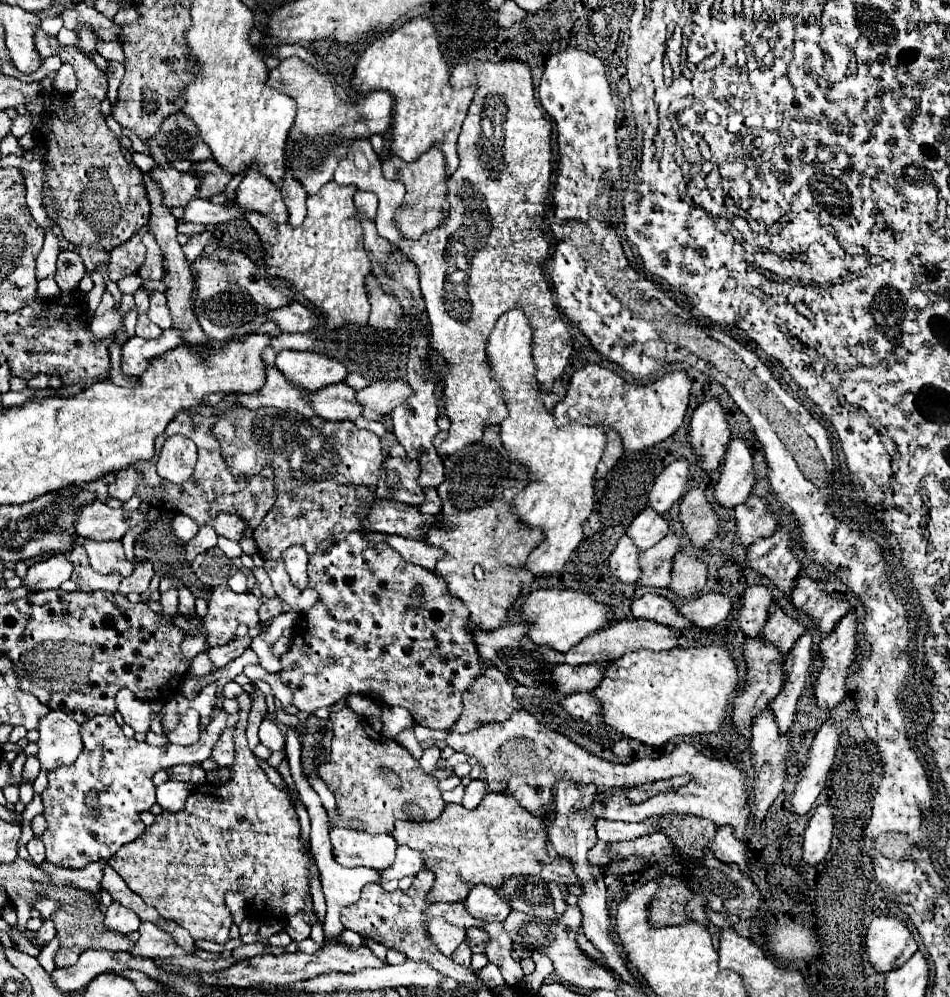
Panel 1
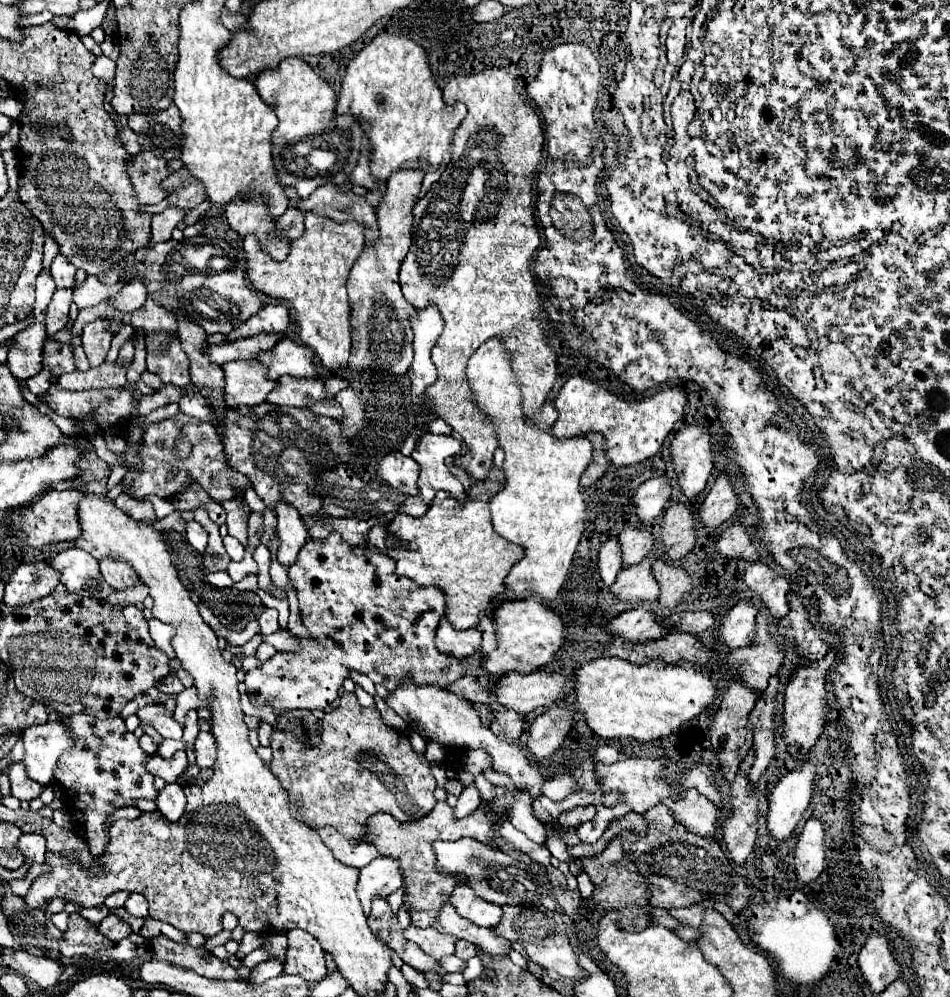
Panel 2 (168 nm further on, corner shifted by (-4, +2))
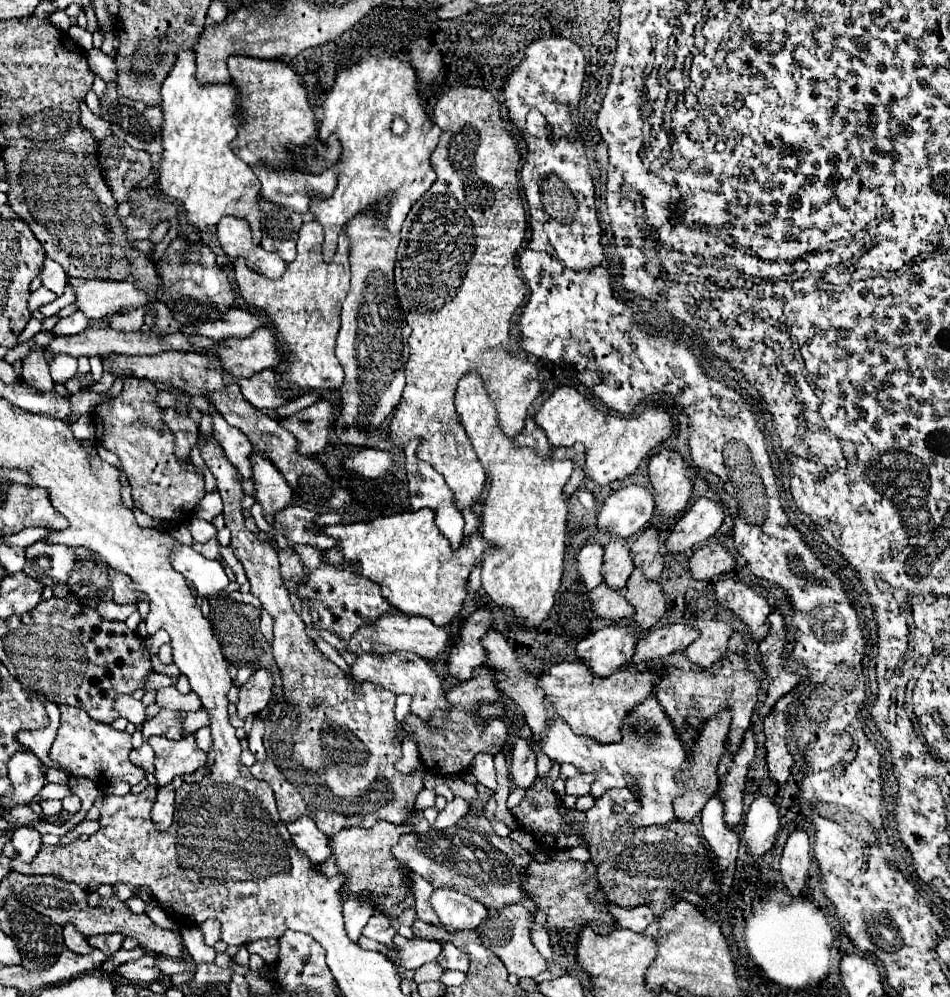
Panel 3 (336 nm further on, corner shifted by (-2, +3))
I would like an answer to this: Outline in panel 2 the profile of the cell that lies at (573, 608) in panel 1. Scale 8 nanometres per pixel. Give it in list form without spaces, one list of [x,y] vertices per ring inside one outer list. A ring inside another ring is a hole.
[[[535,599],[505,601],[493,611],[493,619],[497,623],[497,629],[495,629],[497,647],[489,655],[483,655],[483,661],[481,661],[481,667],[489,675],[501,675],[509,671],[517,671],[517,673],[537,671],[563,645],[565,633],[567,633],[563,619],[551,609],[547,609],[545,605],[537,603]]]

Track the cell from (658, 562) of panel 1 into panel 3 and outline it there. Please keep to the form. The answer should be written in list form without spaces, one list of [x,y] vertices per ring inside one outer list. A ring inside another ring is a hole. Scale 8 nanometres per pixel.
[[[605,582],[589,592],[589,600],[595,606],[595,614],[601,618],[609,618],[617,622],[623,618],[631,618],[635,614],[635,606],[629,604],[623,592],[609,588]]]

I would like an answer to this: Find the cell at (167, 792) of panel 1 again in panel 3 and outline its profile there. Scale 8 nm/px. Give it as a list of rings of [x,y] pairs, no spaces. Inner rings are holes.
[[[167,784],[157,792],[157,802],[153,806],[151,818],[159,830],[167,830],[173,822],[173,812],[175,812],[175,788],[173,784]]]

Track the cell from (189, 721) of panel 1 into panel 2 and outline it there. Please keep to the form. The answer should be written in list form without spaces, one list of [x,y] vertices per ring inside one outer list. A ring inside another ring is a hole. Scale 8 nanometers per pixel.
[[[147,705],[147,707],[141,707],[141,709],[137,709],[137,717],[139,717],[139,721],[143,725],[153,727],[163,737],[181,739],[181,735],[183,735],[183,727],[173,719],[171,711],[167,711],[165,705]]]

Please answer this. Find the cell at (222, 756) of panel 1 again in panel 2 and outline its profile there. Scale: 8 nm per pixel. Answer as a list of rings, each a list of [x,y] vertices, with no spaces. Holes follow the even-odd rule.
[[[201,731],[195,739],[195,765],[199,769],[213,767],[215,757],[217,757],[217,751],[215,751],[215,743],[213,743],[213,735]]]

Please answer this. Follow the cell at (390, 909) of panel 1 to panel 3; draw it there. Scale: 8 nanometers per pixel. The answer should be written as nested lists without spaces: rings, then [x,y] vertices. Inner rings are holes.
[[[377,912],[365,926],[363,930],[363,936],[383,944],[383,946],[389,946],[389,948],[395,948],[395,942],[393,942],[393,936],[397,934],[397,930],[389,924],[389,918],[383,914],[383,912]]]

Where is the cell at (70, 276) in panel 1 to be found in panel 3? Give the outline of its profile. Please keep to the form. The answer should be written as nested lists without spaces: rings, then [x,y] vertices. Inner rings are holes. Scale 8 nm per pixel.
[[[45,260],[43,270],[41,270],[41,282],[49,290],[53,290],[57,296],[61,296],[65,284],[67,284],[67,274],[65,274],[65,270],[57,262]]]

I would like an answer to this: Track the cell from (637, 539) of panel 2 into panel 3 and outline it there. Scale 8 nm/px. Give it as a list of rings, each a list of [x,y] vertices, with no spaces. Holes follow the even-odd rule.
[[[613,538],[609,544],[605,544],[603,576],[613,590],[623,588],[633,570],[635,570],[635,564],[631,558],[631,550],[623,538]]]

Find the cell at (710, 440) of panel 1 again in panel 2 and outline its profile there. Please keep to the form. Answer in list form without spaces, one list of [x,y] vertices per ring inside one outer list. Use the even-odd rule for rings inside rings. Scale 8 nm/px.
[[[685,425],[671,439],[671,463],[677,483],[687,501],[695,499],[707,485],[713,469],[713,443],[705,425]]]

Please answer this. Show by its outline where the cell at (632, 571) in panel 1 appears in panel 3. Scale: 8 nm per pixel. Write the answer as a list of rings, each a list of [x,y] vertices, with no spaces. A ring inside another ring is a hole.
[[[587,544],[581,548],[577,556],[577,570],[581,574],[581,580],[585,582],[587,590],[593,590],[603,582],[603,546],[601,544]]]

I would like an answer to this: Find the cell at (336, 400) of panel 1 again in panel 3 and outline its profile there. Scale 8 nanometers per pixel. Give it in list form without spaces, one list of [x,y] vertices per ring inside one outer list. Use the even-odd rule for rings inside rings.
[[[263,370],[251,378],[239,378],[239,386],[245,400],[259,410],[277,410],[301,396],[301,390],[295,392],[279,388],[279,380],[273,370]]]

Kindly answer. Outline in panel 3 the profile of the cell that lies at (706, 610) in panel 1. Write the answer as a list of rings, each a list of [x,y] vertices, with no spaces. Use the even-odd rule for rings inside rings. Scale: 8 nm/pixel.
[[[667,624],[657,630],[651,630],[645,638],[637,642],[637,650],[633,654],[631,664],[653,660],[659,656],[667,656],[675,650],[687,648],[695,638],[699,636],[699,630],[687,624]]]

